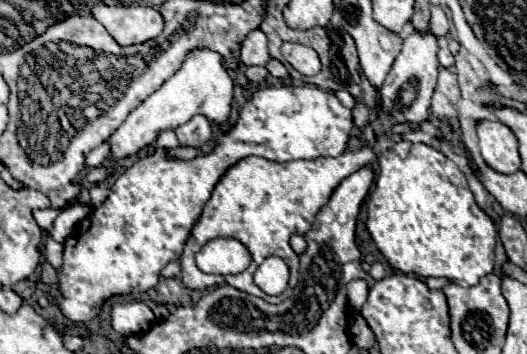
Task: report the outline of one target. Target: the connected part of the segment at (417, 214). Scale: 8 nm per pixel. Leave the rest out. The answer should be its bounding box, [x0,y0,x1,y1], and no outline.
[367,141,497,287]

